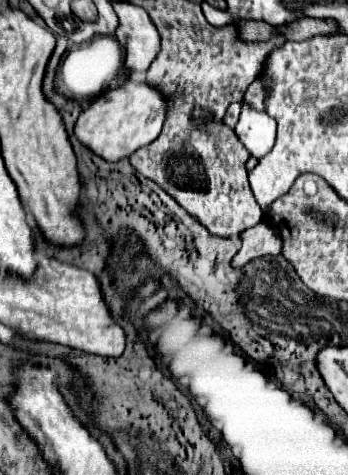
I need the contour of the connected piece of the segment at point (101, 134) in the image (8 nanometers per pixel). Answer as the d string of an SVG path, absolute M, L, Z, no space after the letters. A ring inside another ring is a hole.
M128 81L124 87L118 87L94 99L88 109L84 109L76 119L74 135L98 157L114 163L130 157L136 149L152 143L152 139L160 135L164 113L166 99L158 89L148 87L144 81Z

